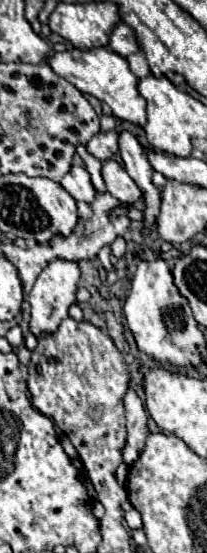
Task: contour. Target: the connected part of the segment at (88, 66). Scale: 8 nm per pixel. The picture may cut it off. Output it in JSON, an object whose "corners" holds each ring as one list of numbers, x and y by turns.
{"corners":[[97,47,91,51,83,51,83,49,67,49,63,53,53,51,51,55,47,55,45,61,59,77,67,79,81,93,89,93,99,101,107,103,117,119,145,125,145,99,137,91,139,79,129,69,129,63,121,55,115,55,115,51,109,51,107,47]]}

